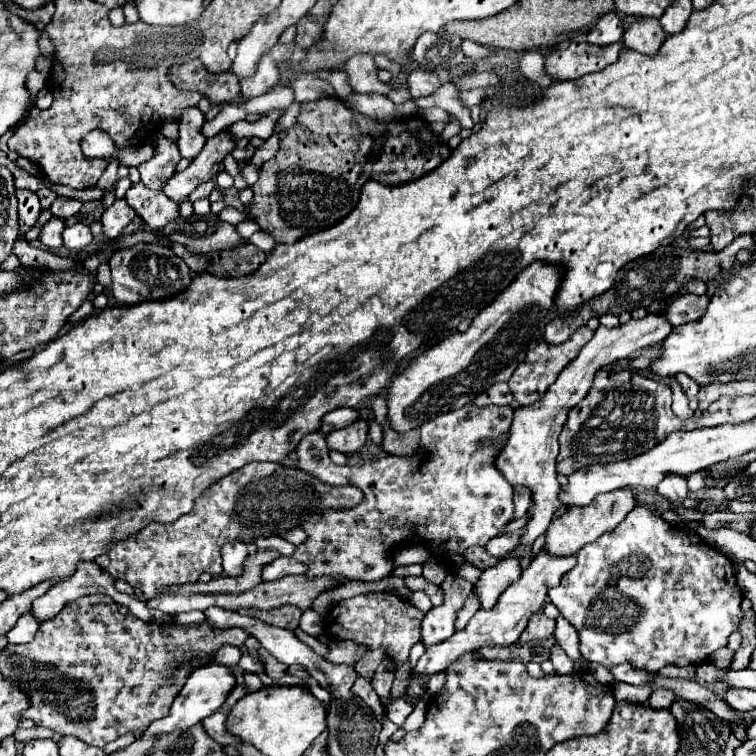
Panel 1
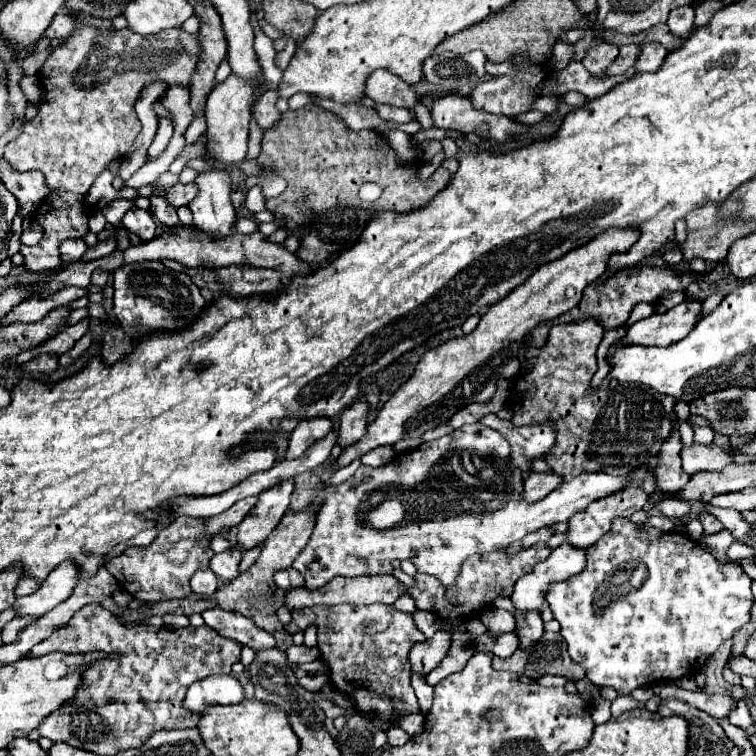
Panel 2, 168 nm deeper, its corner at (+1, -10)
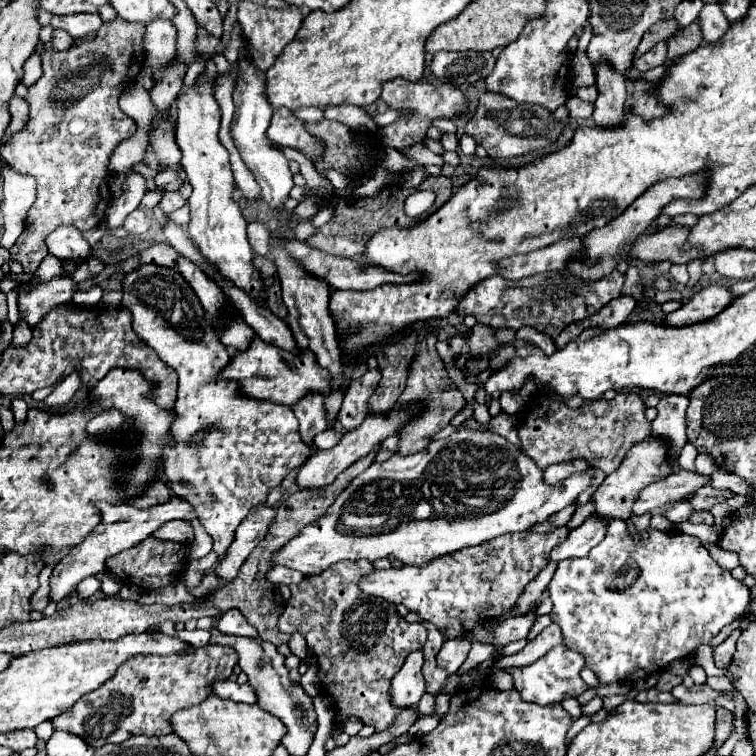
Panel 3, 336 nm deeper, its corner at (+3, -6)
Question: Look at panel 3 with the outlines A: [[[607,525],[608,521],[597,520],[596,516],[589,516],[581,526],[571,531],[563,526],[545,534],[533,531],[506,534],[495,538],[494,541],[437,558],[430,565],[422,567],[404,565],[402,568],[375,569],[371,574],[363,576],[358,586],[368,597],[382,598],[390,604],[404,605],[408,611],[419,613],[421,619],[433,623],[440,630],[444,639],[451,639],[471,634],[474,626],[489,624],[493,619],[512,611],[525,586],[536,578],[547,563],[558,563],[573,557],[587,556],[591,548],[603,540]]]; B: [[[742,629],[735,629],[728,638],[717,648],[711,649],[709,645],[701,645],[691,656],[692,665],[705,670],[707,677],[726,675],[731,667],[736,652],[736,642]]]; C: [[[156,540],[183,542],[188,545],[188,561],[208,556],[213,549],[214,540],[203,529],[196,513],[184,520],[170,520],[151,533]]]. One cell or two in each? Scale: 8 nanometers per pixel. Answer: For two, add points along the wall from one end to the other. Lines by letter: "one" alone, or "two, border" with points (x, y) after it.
A: two, border (570, 531), (547, 555), (548, 562)
B: two, border (713, 649), (713, 662), (726, 672)
C: two, border (183, 520), (193, 530), (193, 538), (187, 544)

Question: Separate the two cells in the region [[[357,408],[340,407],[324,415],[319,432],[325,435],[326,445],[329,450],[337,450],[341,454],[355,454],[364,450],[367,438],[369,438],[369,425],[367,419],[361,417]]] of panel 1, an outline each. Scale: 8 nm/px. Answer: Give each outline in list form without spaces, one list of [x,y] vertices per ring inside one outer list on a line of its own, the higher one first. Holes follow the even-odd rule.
[[[340,407],[335,408],[330,413],[324,415],[322,419],[322,426],[319,432],[323,435],[328,434],[330,431],[344,428],[345,426],[350,426],[356,420],[361,418],[360,410],[357,408]]]
[[[360,418],[350,426],[328,432],[325,435],[329,450],[337,450],[341,454],[355,454],[364,450],[369,438],[369,425],[367,419]]]

